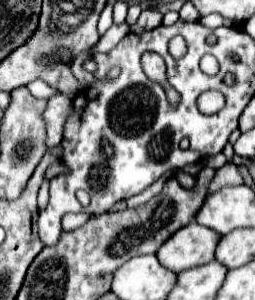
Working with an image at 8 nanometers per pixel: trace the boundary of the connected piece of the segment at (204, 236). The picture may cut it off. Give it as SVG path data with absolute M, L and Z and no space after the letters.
M190 222L160 246L156 258L160 264L164 264L164 268L180 272L190 266L212 262L216 242L220 242L220 236L216 232L196 222Z

